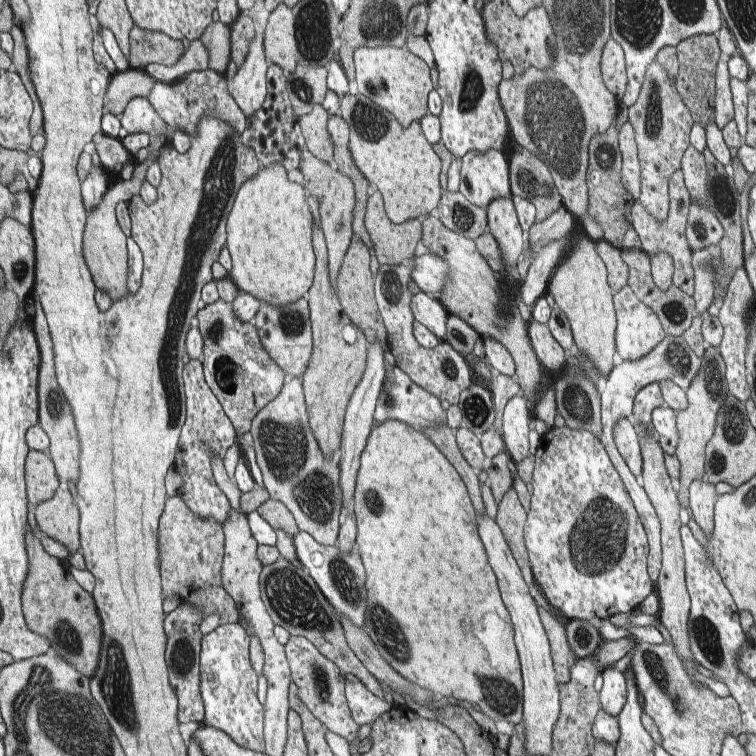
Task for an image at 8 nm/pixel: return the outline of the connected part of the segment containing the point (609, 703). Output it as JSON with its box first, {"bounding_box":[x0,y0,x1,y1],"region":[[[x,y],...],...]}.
{"bounding_box":[599,667,627,718],"region":[[[610,667],[601,671],[601,674],[603,676],[603,686],[599,692],[601,709],[617,718],[626,704],[627,682],[624,673]]]}

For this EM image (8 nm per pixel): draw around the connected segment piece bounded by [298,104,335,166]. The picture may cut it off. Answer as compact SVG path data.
M314 104L312 112L298 118L306 148L322 162L334 166L333 142L328 134L329 114L321 104Z

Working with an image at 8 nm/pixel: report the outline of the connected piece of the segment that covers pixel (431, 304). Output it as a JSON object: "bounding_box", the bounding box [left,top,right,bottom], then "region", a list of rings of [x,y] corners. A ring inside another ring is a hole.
{"bounding_box":[410,291,449,340],"region":[[[424,291],[418,292],[414,294],[410,306],[414,318],[420,324],[428,328],[438,340],[446,340],[446,321],[449,314],[435,296],[427,295]]]}

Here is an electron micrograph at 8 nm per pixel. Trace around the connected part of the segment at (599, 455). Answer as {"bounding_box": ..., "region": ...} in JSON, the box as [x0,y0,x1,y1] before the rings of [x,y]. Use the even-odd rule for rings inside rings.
{"bounding_box":[525,426,655,621],"region":[[[569,426],[552,427],[546,434],[541,436],[541,443],[535,453],[533,478],[530,484],[531,506],[529,520],[525,525],[525,541],[529,551],[529,561],[532,563],[533,575],[537,585],[545,593],[549,603],[560,610],[564,616],[572,619],[585,621],[592,618],[609,619],[616,612],[633,612],[639,607],[638,604],[655,590],[650,576],[648,576],[648,532],[645,530],[644,522],[640,518],[633,499],[630,498],[628,488],[621,478],[620,472],[614,466],[612,457],[605,449],[604,444],[589,430],[572,430]]]}

